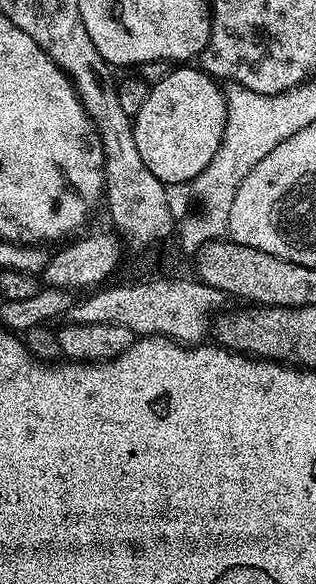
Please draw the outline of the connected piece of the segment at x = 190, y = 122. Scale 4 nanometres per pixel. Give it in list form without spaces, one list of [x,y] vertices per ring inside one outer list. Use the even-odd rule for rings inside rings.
[[[192,67],[173,68],[170,75],[166,75],[158,84],[151,86],[146,95],[146,103],[142,103],[142,111],[138,111],[134,118],[132,130],[134,143],[150,167],[150,175],[164,182],[165,186],[187,186],[210,163],[219,144],[222,143],[223,131],[227,127],[227,103],[225,90],[213,78],[204,72],[203,68]]]

